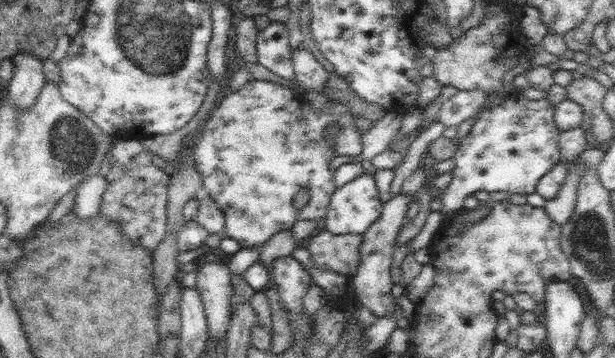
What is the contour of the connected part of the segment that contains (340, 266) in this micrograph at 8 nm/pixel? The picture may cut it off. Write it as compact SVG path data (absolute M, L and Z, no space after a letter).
M325 228L316 231L305 245L317 268L332 270L351 278L359 266L359 247L362 245L363 235L364 233L335 235Z

